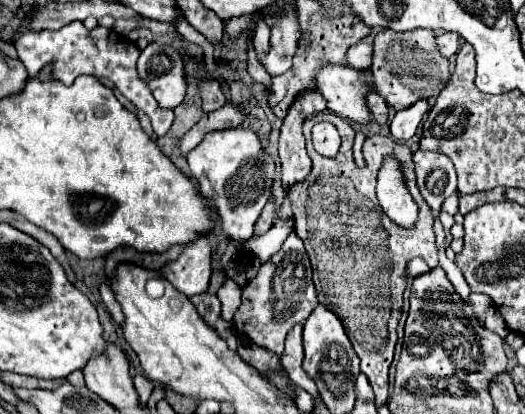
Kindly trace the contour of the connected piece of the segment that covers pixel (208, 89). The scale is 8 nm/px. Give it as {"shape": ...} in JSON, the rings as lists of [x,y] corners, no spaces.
{"shape":[[[203,78],[199,82],[199,92],[201,92],[201,100],[203,100],[203,112],[215,112],[227,104],[219,82]]]}

